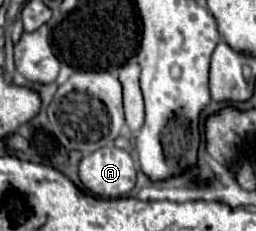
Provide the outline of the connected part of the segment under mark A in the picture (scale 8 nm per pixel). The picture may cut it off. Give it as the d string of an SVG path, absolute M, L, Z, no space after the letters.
M117 147L97 149L79 163L81 183L99 197L125 197L135 187L135 161Z

